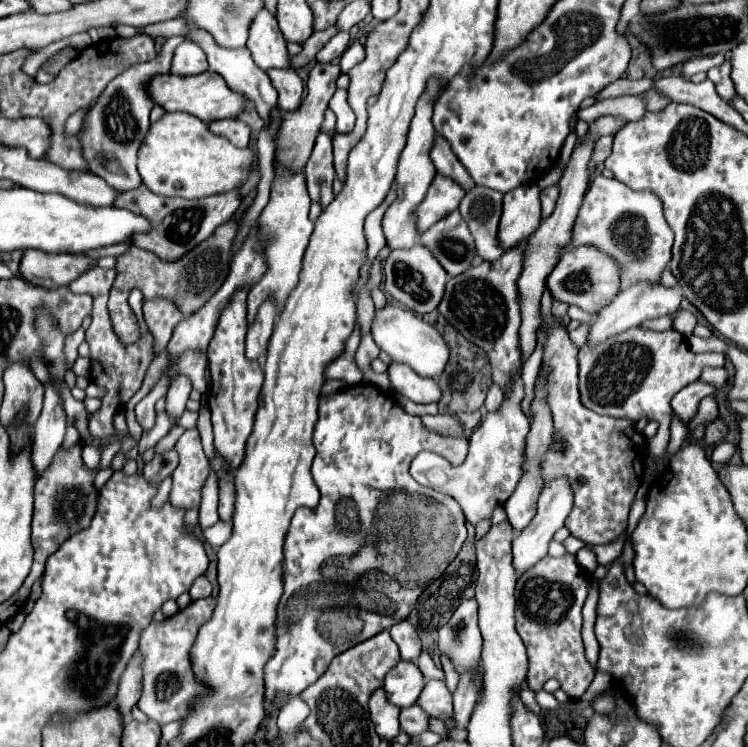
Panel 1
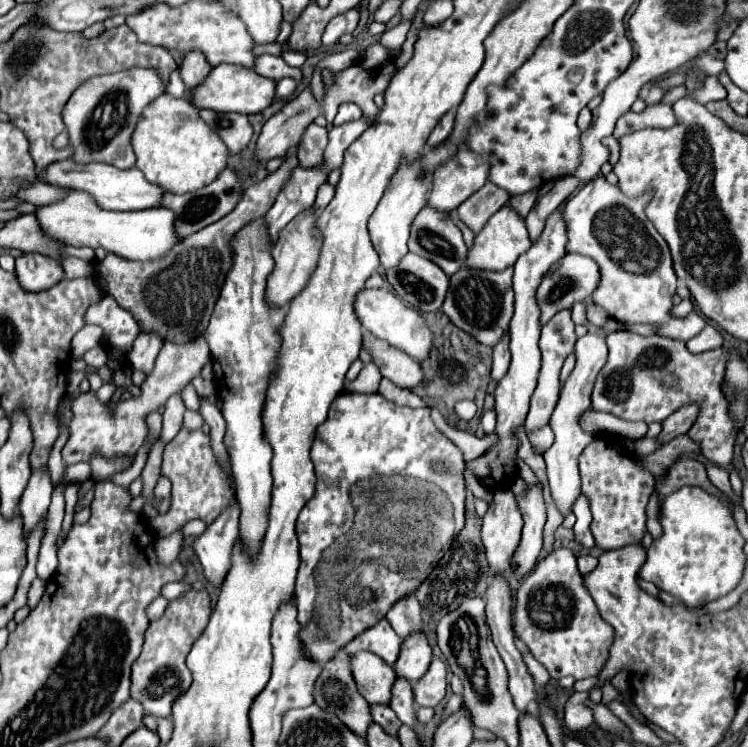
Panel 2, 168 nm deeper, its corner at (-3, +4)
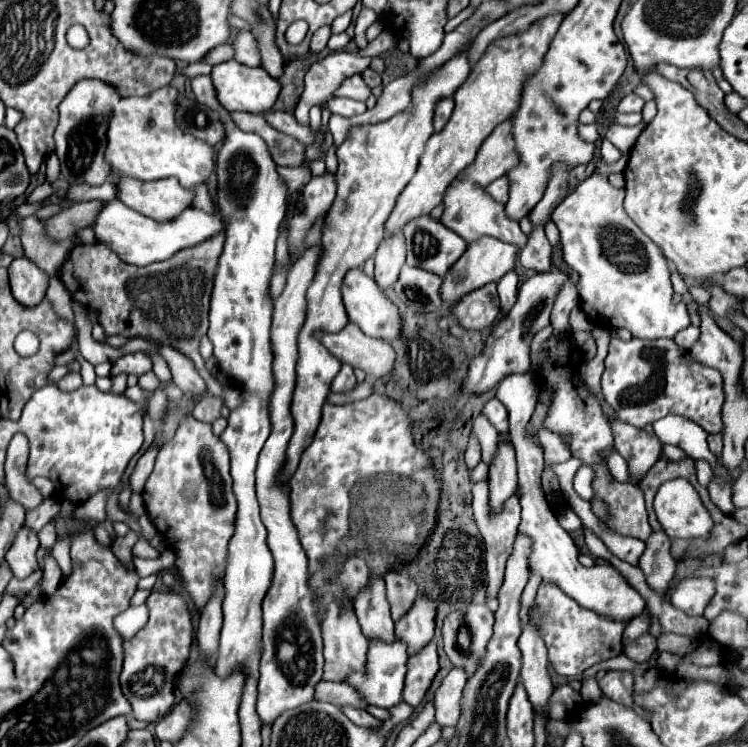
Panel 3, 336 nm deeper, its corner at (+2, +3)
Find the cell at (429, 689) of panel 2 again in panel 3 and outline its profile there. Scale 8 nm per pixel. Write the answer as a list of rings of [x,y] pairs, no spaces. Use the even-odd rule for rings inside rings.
[[[431,641],[419,653],[409,655],[403,701],[409,703],[411,707],[417,707],[423,701],[423,697],[425,697],[425,693],[427,693],[437,671],[439,671],[437,645]]]

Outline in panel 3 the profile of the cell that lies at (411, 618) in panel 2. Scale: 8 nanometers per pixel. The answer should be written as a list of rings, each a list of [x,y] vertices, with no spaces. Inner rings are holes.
[[[397,569],[387,571],[385,583],[387,583],[387,599],[391,605],[391,617],[393,621],[397,621],[403,613],[407,613],[407,609],[411,609],[417,597],[417,585],[411,577],[407,577],[407,573]]]

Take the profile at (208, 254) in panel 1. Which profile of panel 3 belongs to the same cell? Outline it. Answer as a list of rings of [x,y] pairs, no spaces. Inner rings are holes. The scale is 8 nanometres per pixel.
[[[225,233],[213,237],[211,241],[203,241],[203,245],[183,249],[175,253],[175,257],[159,263],[151,263],[149,267],[129,265],[111,253],[105,243],[93,245],[75,245],[61,265],[61,281],[75,301],[85,303],[87,309],[93,309],[99,317],[99,325],[105,329],[105,335],[143,335],[153,337],[171,347],[179,349],[187,357],[195,361],[201,377],[207,383],[207,391],[215,397],[221,397],[229,409],[235,409],[239,403],[241,391],[231,387],[223,389],[219,381],[205,369],[199,341],[207,333],[207,313],[209,313],[209,295],[213,289],[215,265],[221,255],[225,241]]]

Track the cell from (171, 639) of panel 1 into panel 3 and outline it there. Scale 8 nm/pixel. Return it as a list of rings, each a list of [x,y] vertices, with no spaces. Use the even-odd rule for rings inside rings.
[[[153,591],[145,605],[149,609],[149,621],[131,641],[123,643],[125,661],[119,681],[123,695],[133,707],[133,717],[151,723],[169,713],[175,703],[175,683],[189,659],[193,629],[183,597],[167,591]]]

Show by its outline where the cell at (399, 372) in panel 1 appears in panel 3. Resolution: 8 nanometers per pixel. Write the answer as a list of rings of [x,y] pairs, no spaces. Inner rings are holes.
[[[355,323],[345,325],[339,333],[317,331],[315,339],[341,363],[363,369],[369,377],[379,379],[391,373],[395,365],[395,351],[383,339],[365,335]]]

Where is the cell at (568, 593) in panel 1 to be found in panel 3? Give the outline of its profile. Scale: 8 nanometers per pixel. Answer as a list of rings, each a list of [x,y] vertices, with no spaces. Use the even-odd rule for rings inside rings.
[[[541,583],[537,597],[535,597],[535,609],[531,613],[541,637],[545,639],[547,651],[549,651],[549,663],[553,665],[557,675],[565,677],[581,677],[585,669],[617,657],[623,651],[621,637],[627,627],[625,621],[609,621],[607,617],[581,607],[575,599],[567,597],[557,585]]]

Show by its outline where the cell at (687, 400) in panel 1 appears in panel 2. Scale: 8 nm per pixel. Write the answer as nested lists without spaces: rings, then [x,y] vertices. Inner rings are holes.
[[[684,404],[682,408],[678,408],[674,414],[670,414],[664,420],[662,432],[660,432],[658,438],[664,440],[664,442],[670,442],[672,438],[676,438],[680,434],[686,434],[690,430],[690,426],[694,424],[698,412],[700,412],[698,404]]]

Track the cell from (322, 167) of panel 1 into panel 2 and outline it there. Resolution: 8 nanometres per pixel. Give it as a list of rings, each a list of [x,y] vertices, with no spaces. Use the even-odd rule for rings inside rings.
[[[310,124],[300,140],[298,146],[298,160],[302,168],[318,168],[320,164],[324,164],[324,150],[328,146],[328,130],[318,126],[318,124]]]

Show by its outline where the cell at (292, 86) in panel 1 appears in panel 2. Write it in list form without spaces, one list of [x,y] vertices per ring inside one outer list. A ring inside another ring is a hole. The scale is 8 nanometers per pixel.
[[[262,54],[256,58],[256,72],[264,78],[270,78],[272,82],[278,82],[282,78],[292,78],[296,82],[302,80],[302,70],[288,66],[280,56]]]

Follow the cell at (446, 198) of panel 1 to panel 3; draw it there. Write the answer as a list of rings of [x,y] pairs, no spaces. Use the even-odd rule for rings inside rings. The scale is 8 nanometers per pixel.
[[[511,119],[495,127],[495,131],[483,141],[477,159],[463,173],[471,177],[477,185],[487,187],[491,181],[503,177],[507,171],[519,165],[519,155],[515,151],[515,139],[511,135]]]

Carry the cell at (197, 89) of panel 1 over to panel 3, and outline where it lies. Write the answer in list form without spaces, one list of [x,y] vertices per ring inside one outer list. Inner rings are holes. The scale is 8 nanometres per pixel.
[[[229,59],[225,63],[215,65],[213,73],[211,73],[211,79],[213,79],[213,85],[217,89],[219,101],[229,111],[249,111],[249,113],[269,111],[273,107],[273,103],[277,101],[279,87],[281,87],[279,81],[269,77],[269,73],[265,69],[261,69],[261,67],[247,67],[247,65],[237,63],[235,59]]]

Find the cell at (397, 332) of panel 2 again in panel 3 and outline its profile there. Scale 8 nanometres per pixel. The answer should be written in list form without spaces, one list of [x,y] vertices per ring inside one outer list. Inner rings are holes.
[[[351,269],[341,285],[341,295],[343,295],[343,305],[347,309],[349,321],[359,325],[363,333],[371,337],[383,337],[385,341],[393,341],[393,337],[399,335],[399,309],[385,297],[385,293],[379,289],[379,285],[367,277],[361,269]]]

